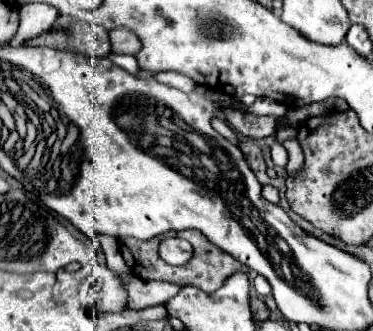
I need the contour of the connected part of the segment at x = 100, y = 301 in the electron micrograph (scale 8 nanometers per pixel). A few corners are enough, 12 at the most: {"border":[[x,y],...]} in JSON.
{"border":[[96,264],[80,300],[98,312],[128,310],[128,290],[118,272]]}

